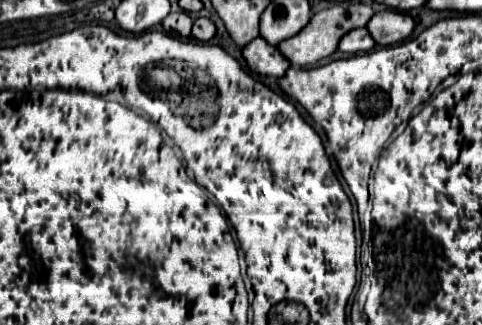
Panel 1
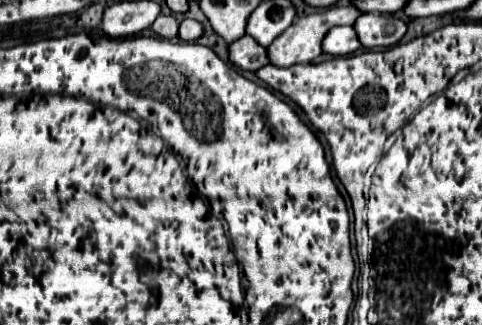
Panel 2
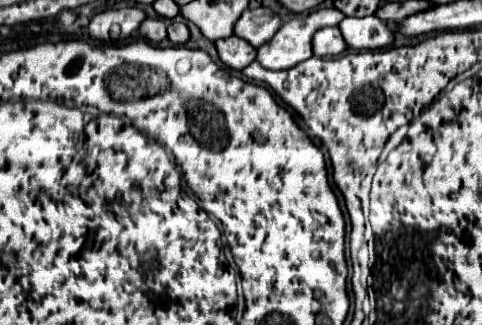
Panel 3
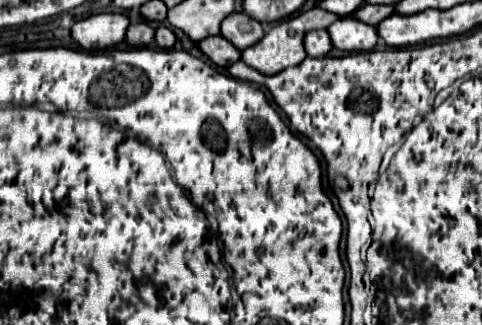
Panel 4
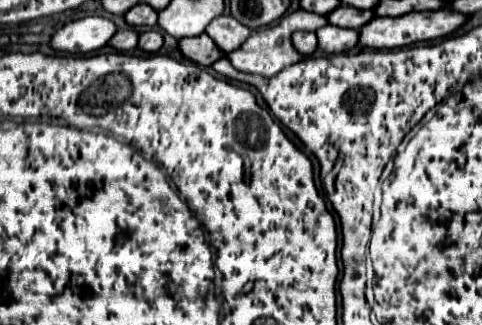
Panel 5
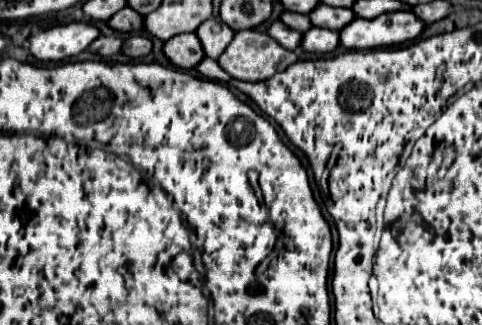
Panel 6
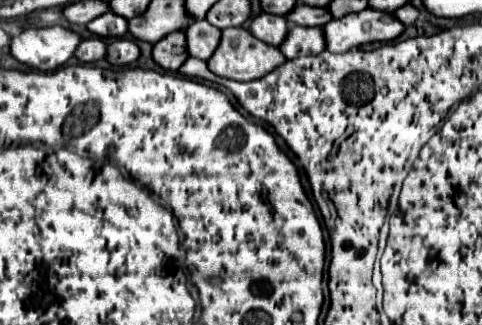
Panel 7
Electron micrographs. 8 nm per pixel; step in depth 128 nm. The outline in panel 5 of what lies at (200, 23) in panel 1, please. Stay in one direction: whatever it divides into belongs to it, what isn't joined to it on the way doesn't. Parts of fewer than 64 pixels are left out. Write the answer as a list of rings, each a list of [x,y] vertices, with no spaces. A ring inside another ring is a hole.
[[[146,30],[140,34],[138,48],[142,52],[156,52],[160,46],[162,46],[162,36],[156,30]]]

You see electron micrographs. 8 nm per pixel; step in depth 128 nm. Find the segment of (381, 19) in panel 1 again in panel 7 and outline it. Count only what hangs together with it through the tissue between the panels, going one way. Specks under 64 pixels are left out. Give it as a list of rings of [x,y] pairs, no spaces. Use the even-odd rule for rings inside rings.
[[[292,26],[288,30],[288,36],[284,38],[284,44],[278,46],[280,52],[286,58],[298,58],[308,54],[320,54],[324,52],[324,32],[320,28],[306,28],[306,26]]]

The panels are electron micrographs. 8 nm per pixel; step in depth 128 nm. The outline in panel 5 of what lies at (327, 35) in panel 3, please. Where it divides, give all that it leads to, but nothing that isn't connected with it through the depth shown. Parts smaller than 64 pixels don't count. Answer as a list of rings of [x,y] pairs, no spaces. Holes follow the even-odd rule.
[[[294,32],[292,34],[292,44],[294,48],[302,54],[302,56],[308,56],[316,50],[316,34],[314,32]]]

